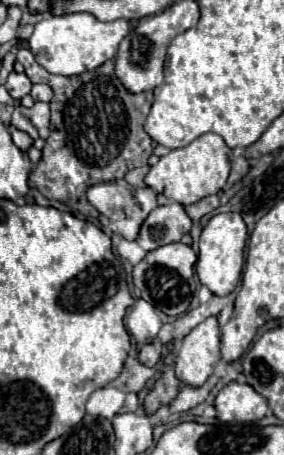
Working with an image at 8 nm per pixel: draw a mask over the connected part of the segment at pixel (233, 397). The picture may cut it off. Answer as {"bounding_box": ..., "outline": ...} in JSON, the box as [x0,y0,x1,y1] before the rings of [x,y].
{"bounding_box":[214,382,268,422],"outline":[[[230,382],[218,392],[214,408],[222,422],[258,422],[264,418],[268,404],[250,384]]]}

